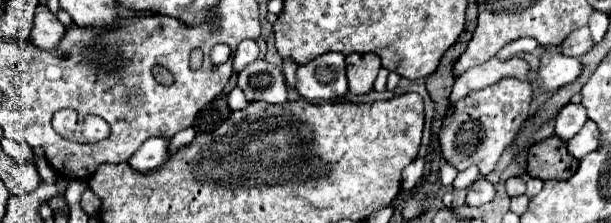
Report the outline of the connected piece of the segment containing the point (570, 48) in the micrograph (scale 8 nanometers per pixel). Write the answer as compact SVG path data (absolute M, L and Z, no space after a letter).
M579 28L575 32L571 32L563 42L561 42L561 54L567 54L567 56L583 56L589 48L593 48L593 40L591 40L591 34L589 34L589 28Z

